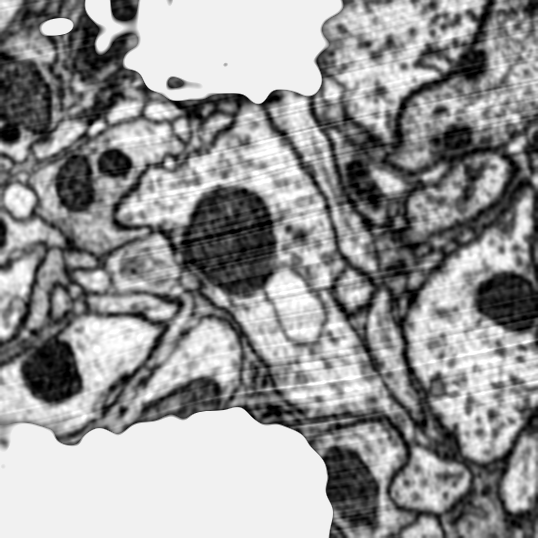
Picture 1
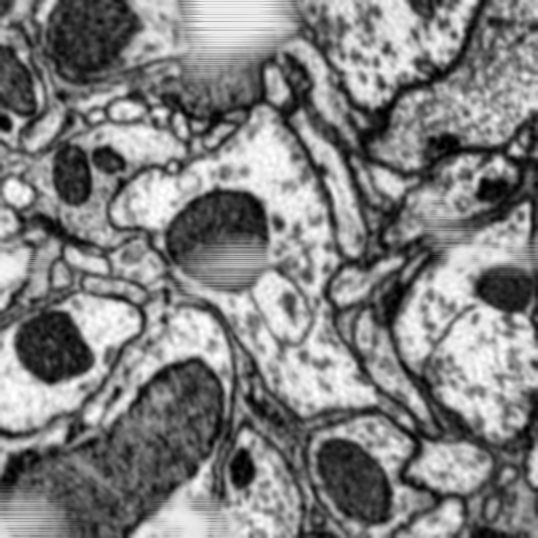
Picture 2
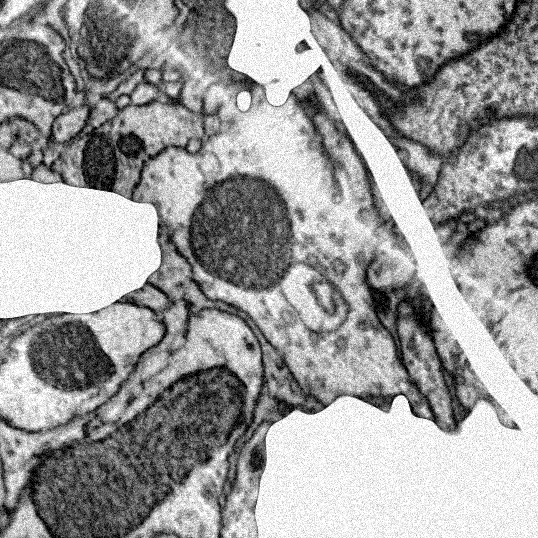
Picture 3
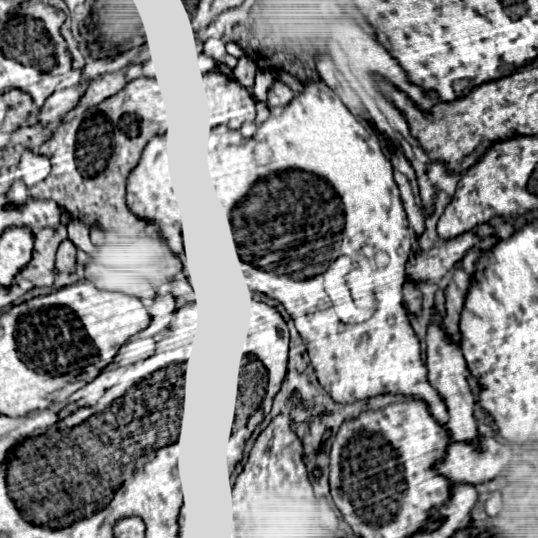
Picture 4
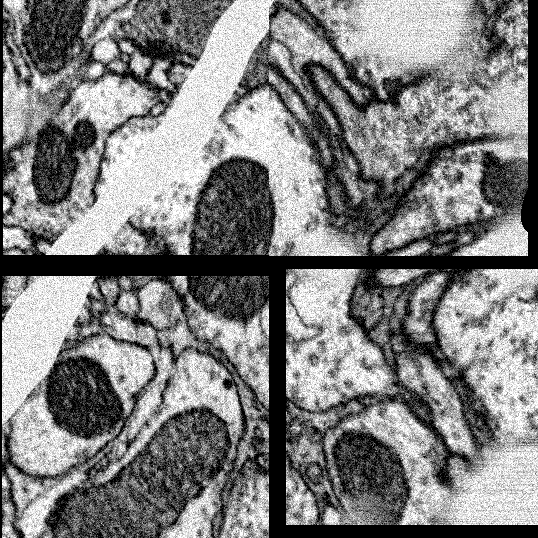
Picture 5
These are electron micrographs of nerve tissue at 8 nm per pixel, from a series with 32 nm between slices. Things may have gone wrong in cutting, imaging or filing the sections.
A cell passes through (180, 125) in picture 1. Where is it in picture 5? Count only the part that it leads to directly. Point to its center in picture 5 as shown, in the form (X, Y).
(140, 64)

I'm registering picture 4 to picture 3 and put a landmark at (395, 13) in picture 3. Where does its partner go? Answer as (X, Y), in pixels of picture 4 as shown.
(438, 33)

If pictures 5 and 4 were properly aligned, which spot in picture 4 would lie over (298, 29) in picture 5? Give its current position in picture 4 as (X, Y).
(354, 33)

